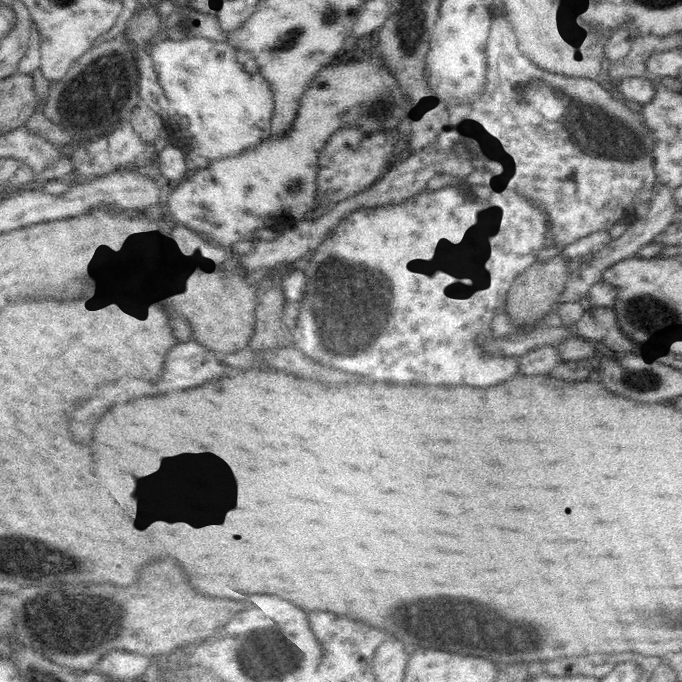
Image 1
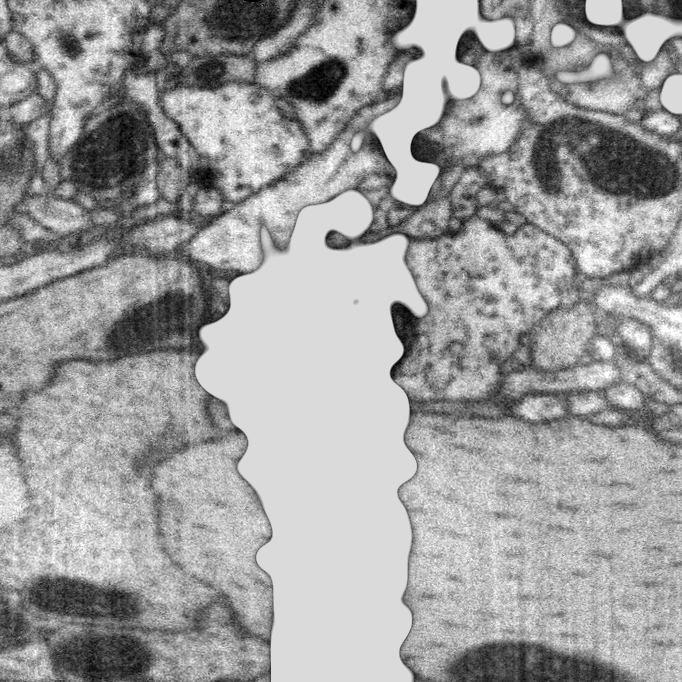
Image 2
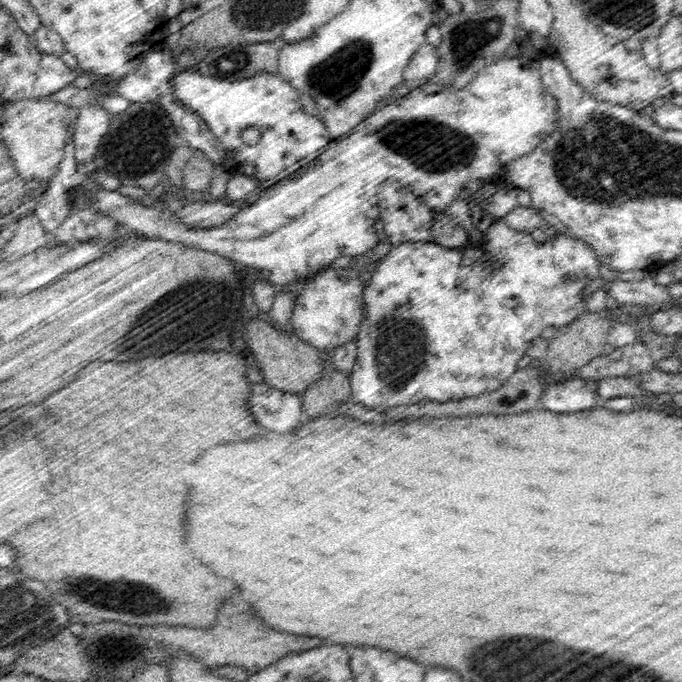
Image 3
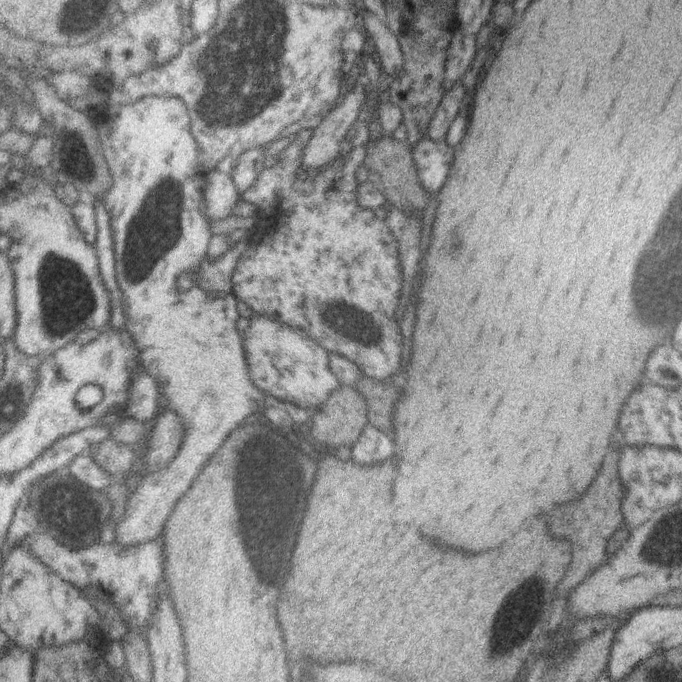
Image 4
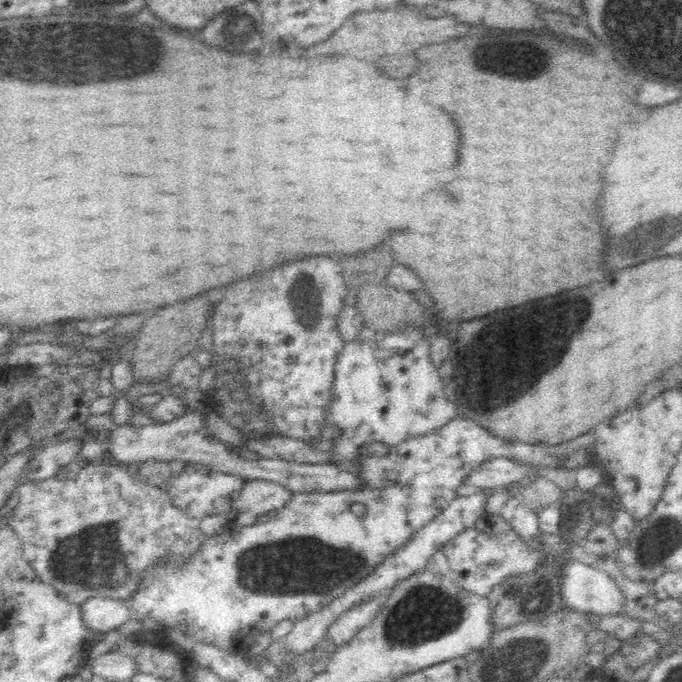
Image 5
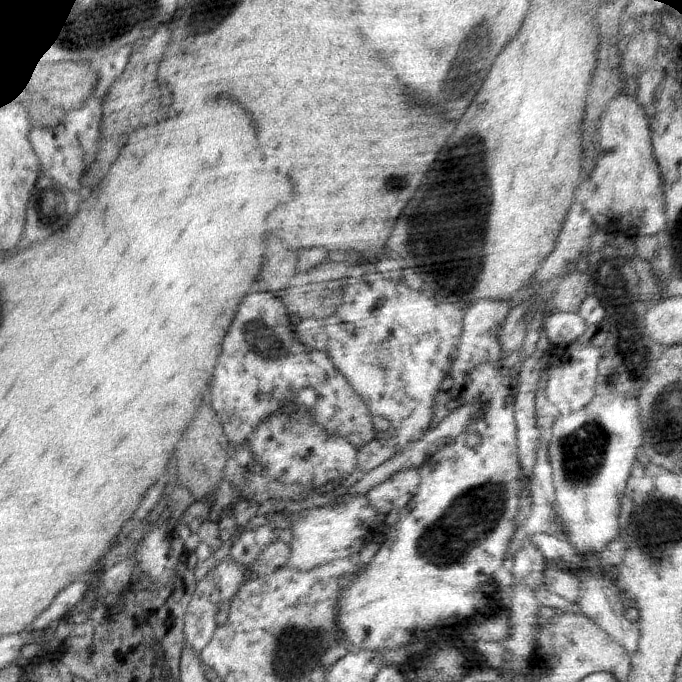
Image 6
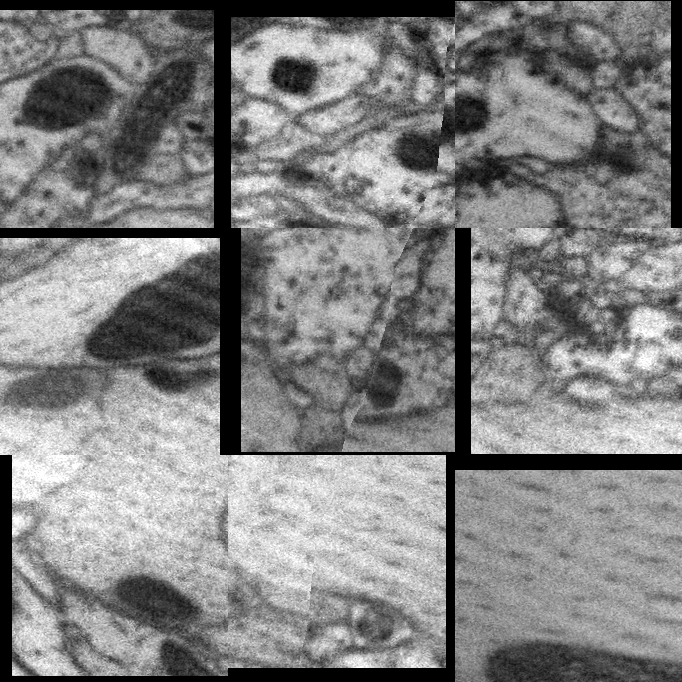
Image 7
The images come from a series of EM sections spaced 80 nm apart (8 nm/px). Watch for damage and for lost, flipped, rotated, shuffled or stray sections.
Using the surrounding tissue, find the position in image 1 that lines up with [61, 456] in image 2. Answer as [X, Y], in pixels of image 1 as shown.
[9, 408]

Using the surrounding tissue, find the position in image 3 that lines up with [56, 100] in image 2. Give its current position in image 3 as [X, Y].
[82, 90]

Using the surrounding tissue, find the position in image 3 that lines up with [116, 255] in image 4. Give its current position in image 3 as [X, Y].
[396, 110]

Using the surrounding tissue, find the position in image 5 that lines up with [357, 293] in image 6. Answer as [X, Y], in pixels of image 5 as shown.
[399, 332]

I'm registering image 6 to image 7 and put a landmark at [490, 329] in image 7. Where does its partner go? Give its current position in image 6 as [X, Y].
[246, 448]

